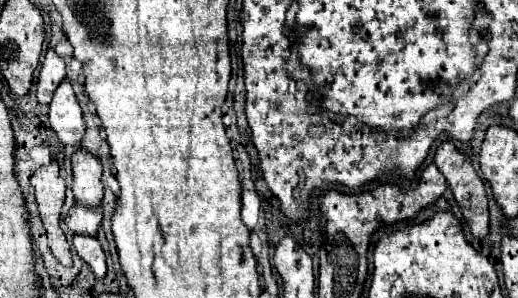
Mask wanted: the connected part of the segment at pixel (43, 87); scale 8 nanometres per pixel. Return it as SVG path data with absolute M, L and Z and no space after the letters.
M48 50L44 64L40 68L38 74L38 82L36 82L36 98L40 104L48 104L52 100L54 90L60 86L60 82L66 78L66 70L64 70L64 60L54 52Z

